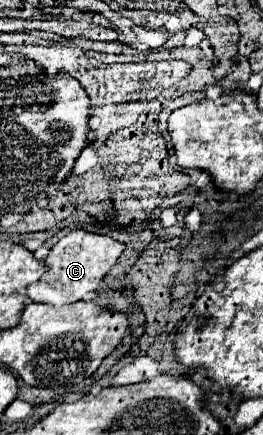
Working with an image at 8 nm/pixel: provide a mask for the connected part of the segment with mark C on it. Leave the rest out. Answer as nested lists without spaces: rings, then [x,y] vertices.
[[[86,229],[70,231],[52,247],[52,253],[46,259],[46,265],[50,269],[44,273],[44,277],[40,277],[38,283],[28,285],[28,289],[26,289],[28,299],[48,303],[48,305],[68,305],[68,303],[76,303],[76,301],[96,299],[96,289],[98,289],[100,281],[116,265],[122,251],[124,251],[124,245],[114,241],[108,235],[88,233]]]

